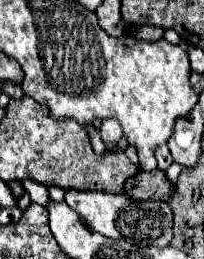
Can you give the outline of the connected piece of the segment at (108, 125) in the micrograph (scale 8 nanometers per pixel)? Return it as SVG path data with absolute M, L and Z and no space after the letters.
M107 119L107 121L103 121L99 133L101 133L101 139L103 139L105 143L113 143L113 145L117 145L119 139L123 137L121 125L119 125L115 119Z

